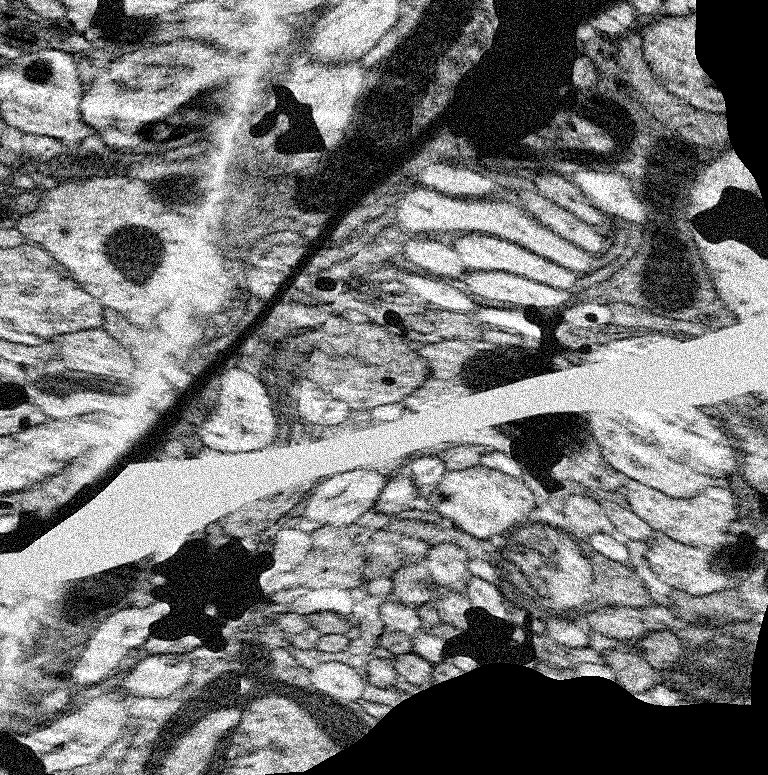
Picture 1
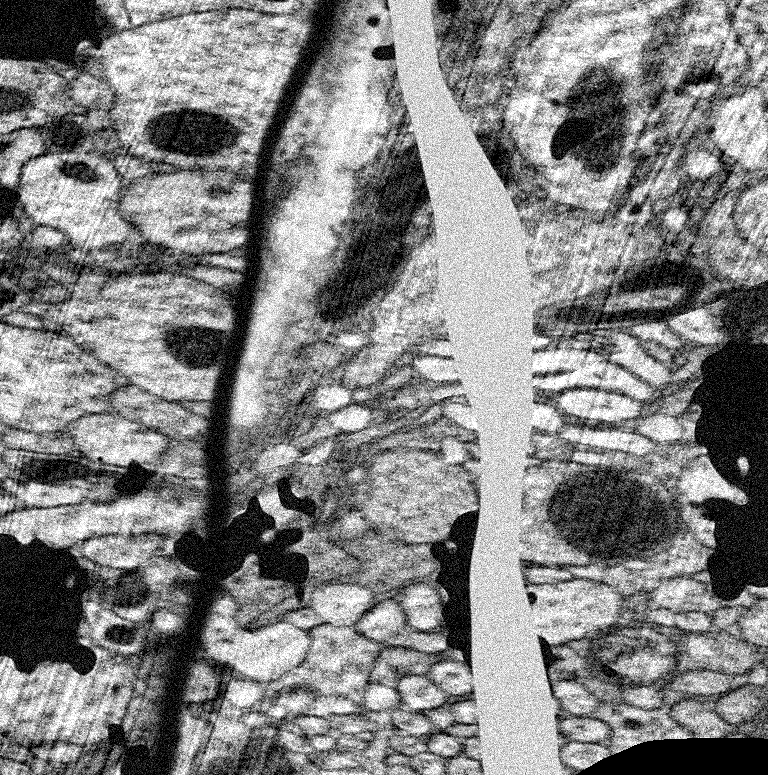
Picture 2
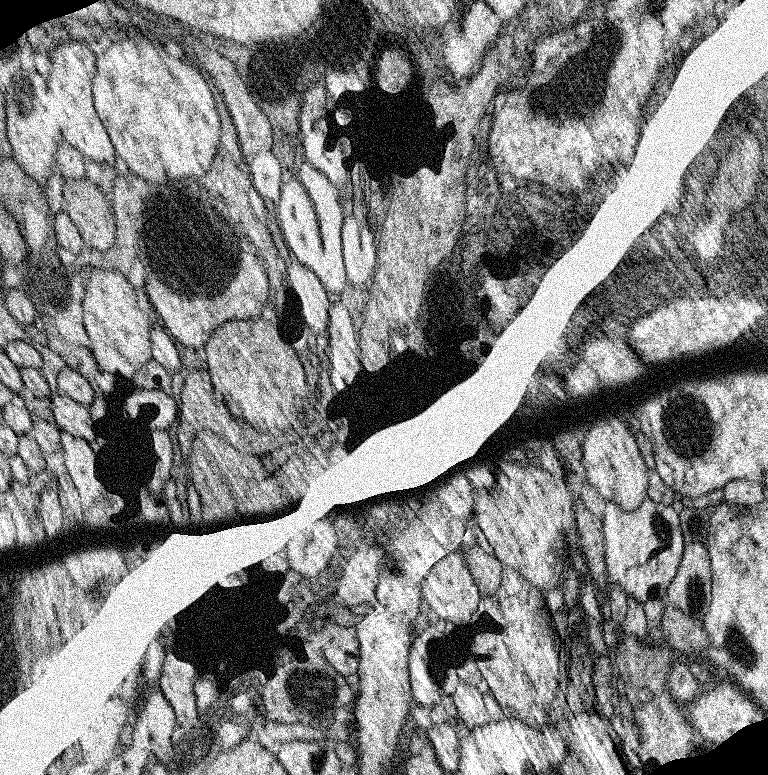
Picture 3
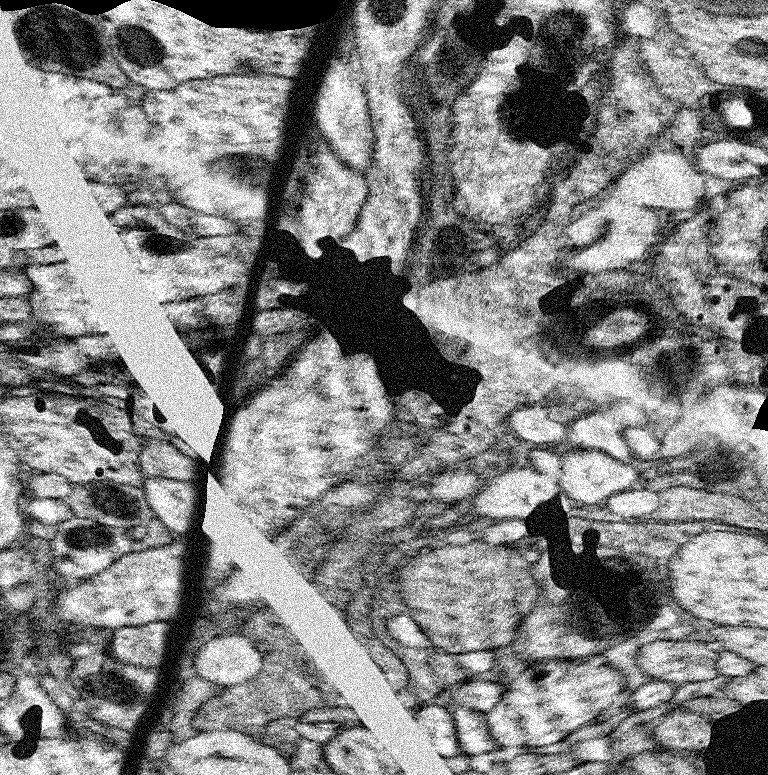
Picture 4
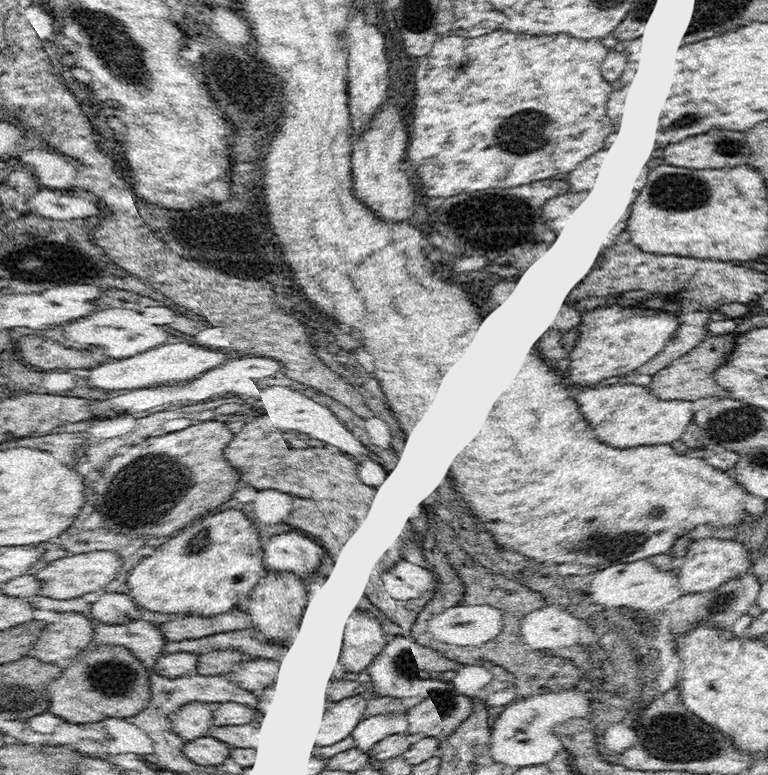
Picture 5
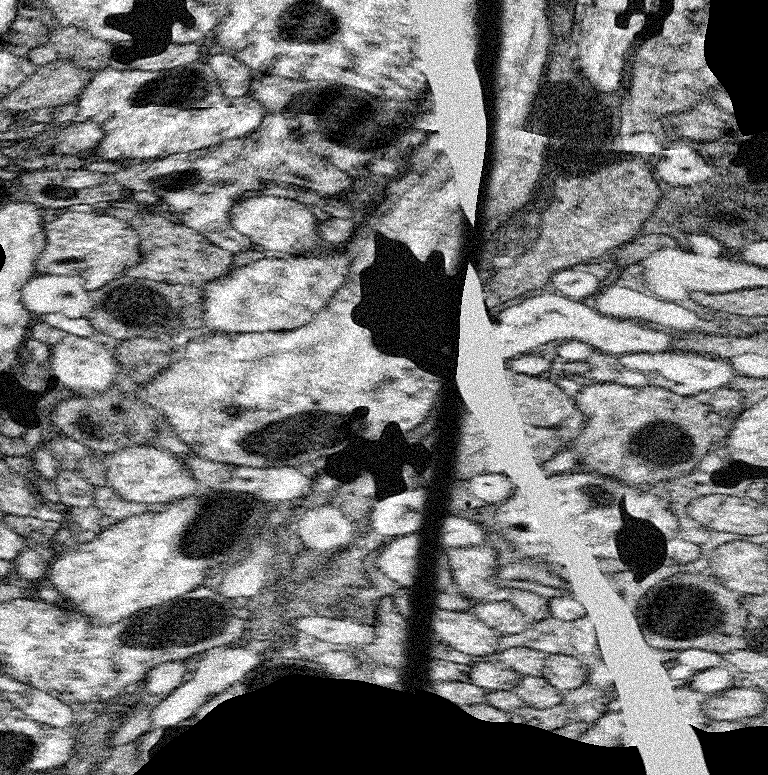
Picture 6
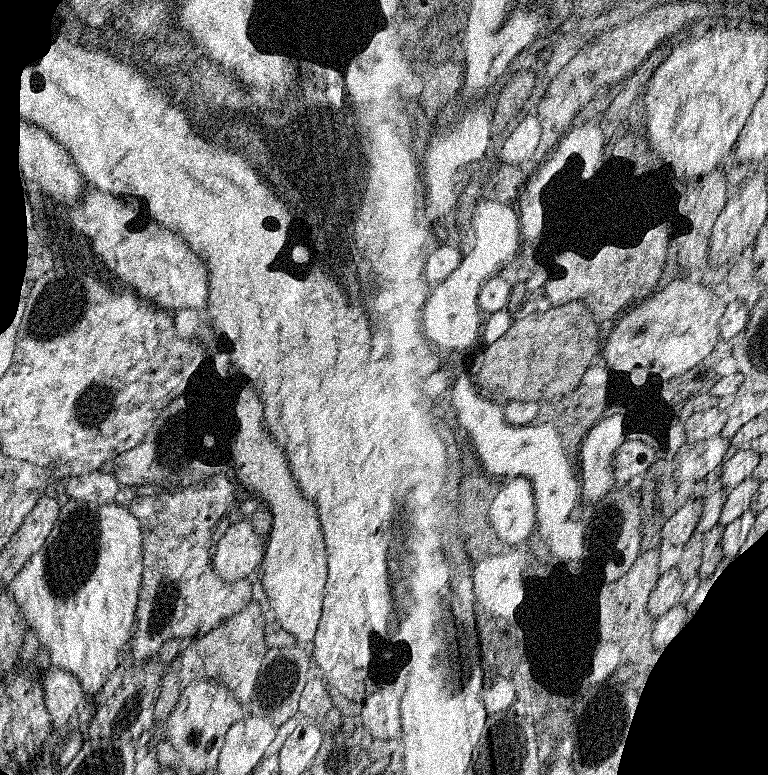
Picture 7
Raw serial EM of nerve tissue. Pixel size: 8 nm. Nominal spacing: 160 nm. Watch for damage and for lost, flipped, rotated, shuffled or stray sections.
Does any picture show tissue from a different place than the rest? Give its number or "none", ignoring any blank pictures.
none

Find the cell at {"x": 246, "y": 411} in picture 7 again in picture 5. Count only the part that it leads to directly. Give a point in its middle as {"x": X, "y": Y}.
{"x": 624, "y": 415}

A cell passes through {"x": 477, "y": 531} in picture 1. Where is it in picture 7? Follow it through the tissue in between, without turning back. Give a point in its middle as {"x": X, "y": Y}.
{"x": 662, "y": 340}

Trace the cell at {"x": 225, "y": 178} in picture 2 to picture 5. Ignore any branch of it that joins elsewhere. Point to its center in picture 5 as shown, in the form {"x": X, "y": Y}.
{"x": 562, "y": 213}

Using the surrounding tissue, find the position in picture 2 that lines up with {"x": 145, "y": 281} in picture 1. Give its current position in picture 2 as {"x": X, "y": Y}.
{"x": 205, "y": 375}

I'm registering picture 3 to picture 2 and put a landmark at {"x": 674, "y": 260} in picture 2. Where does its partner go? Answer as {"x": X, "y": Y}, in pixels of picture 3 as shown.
{"x": 420, "y": 65}

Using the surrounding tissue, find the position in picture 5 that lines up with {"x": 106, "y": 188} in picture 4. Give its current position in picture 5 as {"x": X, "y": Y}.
{"x": 688, "y": 138}

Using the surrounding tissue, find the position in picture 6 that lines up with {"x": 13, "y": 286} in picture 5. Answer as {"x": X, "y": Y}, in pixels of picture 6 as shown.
{"x": 763, "y": 238}

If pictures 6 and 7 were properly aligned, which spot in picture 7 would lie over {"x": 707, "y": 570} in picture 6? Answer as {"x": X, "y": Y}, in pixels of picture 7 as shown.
{"x": 765, "y": 301}

